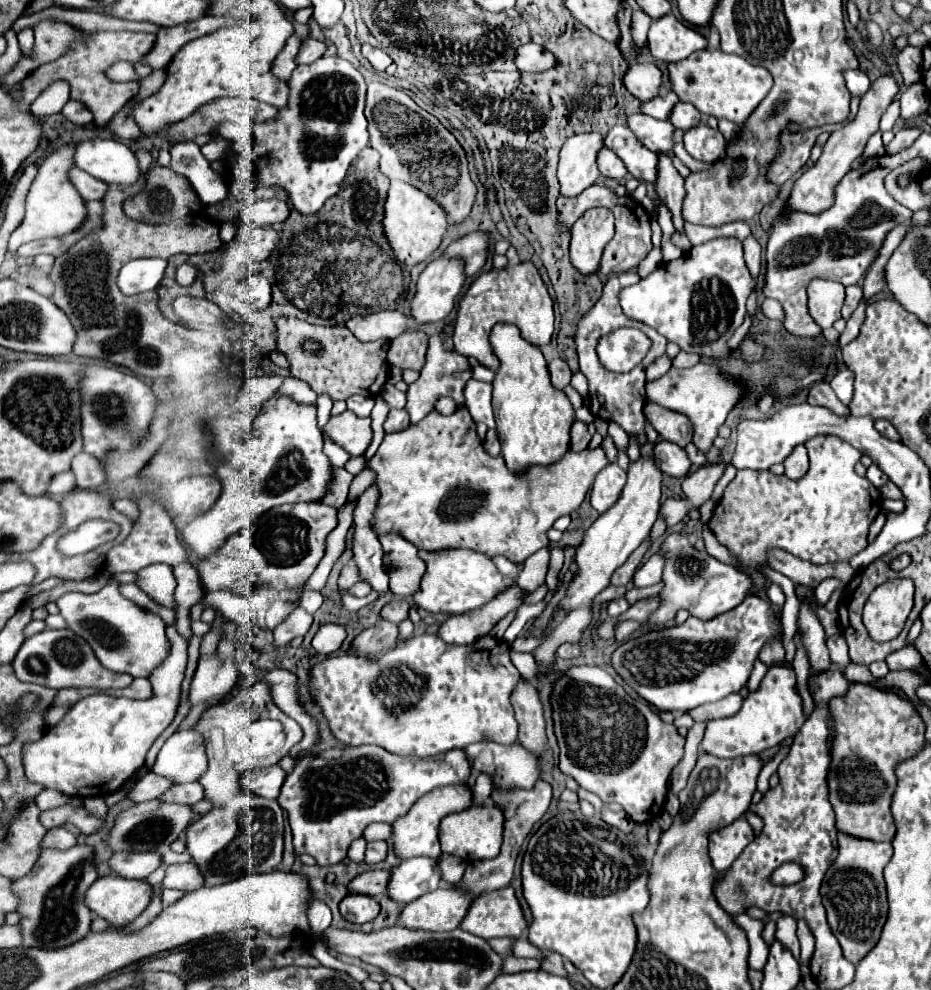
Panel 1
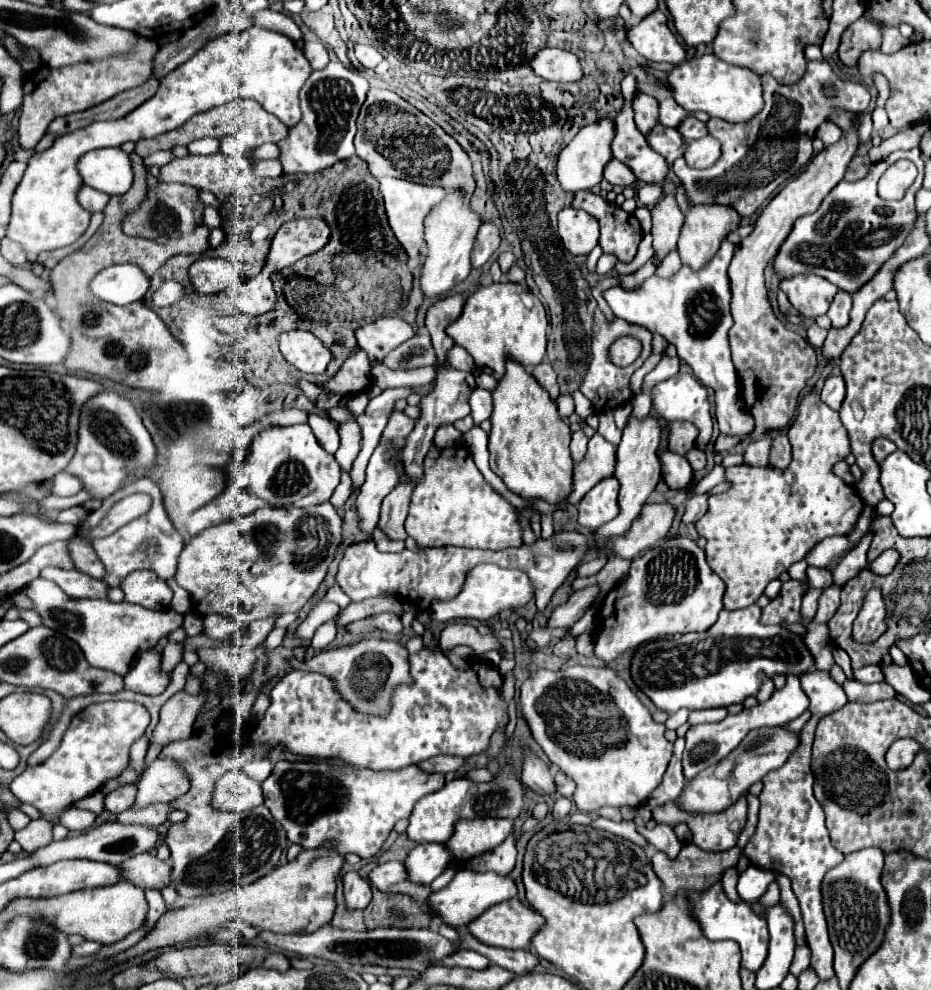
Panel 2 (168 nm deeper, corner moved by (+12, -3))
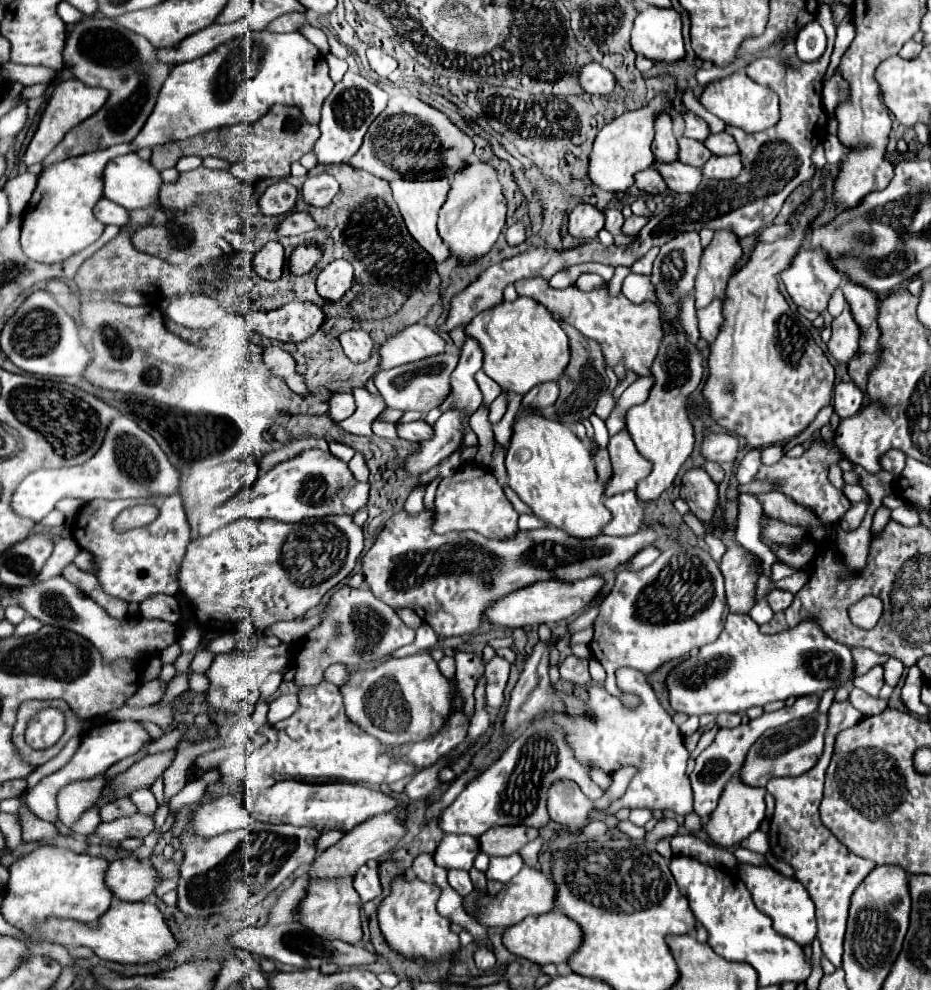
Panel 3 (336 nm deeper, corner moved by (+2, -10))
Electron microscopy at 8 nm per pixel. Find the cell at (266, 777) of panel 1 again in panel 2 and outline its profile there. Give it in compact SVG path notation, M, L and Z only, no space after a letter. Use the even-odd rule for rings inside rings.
M227 771L217 779L215 793L213 793L213 805L221 811L249 811L257 805L263 803L263 791L261 791L261 781L251 779L243 771Z

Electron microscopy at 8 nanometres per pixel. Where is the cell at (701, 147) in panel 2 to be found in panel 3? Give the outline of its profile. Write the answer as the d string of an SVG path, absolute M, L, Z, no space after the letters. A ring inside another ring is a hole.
M739 154L733 156L713 156L703 168L701 172L705 174L705 178L715 178L715 180L731 180L737 178L741 172L743 164Z

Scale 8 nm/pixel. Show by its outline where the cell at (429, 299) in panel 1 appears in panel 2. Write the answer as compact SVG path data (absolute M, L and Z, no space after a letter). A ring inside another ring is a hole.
M449 191L445 199L425 219L425 241L429 247L421 269L419 287L425 299L447 295L453 285L461 283L471 271L471 247L481 219L469 209L469 197L461 191Z

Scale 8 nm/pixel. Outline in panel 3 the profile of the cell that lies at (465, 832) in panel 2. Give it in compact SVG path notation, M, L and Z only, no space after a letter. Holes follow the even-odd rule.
M493 826L483 836L479 836L481 852L489 856L509 856L521 850L527 842L539 836L537 828L531 826Z

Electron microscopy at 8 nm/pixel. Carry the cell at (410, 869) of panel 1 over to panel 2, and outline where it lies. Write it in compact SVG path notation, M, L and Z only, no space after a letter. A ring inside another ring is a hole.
M423 843L417 845L403 861L407 881L413 885L429 885L451 863L451 853L445 845Z

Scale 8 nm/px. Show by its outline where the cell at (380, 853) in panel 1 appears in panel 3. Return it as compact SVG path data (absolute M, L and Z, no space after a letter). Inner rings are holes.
M281 780L275 782L271 788L245 790L245 804L255 820L271 824L291 824L291 826L317 826L319 830L341 828L349 832L359 822L365 822L365 818L371 818L397 806L397 802L401 800L391 794L383 794L363 784L351 784L343 780L329 784L305 784L301 780Z

